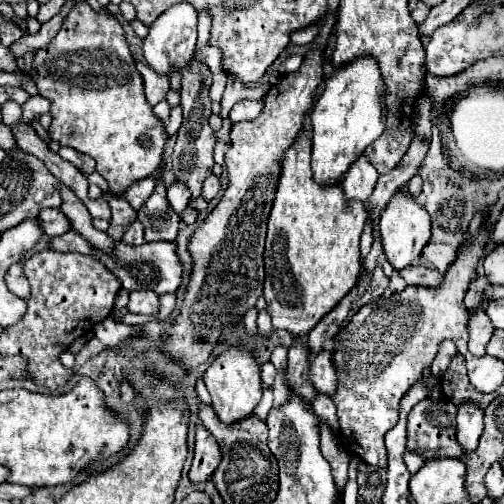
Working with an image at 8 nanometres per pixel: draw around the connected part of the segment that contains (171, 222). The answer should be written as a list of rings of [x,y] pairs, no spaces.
[[[160,179],[150,199],[138,211],[138,219],[144,225],[146,241],[174,241],[176,239],[180,217],[170,209],[166,201],[166,189]]]

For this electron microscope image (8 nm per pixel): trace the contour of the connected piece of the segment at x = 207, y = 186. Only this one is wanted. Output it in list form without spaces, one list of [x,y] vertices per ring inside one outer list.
[[[210,175],[206,181],[204,181],[204,189],[202,189],[202,197],[204,199],[214,199],[220,191],[220,179],[216,175]]]

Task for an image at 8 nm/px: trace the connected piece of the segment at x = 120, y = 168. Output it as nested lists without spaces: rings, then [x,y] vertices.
[[[80,1],[64,19],[58,35],[36,53],[32,67],[38,69],[36,87],[40,89],[40,95],[52,101],[52,125],[48,129],[50,137],[60,145],[68,145],[84,155],[90,155],[96,161],[96,171],[108,181],[112,193],[122,195],[134,183],[158,171],[162,165],[164,145],[168,141],[166,127],[162,127],[162,121],[154,115],[152,105],[144,97],[142,75],[134,67],[124,29],[114,17],[102,15],[86,1]]]

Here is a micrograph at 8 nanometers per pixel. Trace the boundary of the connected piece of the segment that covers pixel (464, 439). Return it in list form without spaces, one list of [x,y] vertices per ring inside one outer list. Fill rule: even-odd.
[[[462,405],[458,409],[458,425],[456,425],[456,439],[464,451],[464,455],[470,455],[474,447],[478,447],[478,439],[482,435],[482,417],[484,413],[476,405]]]

